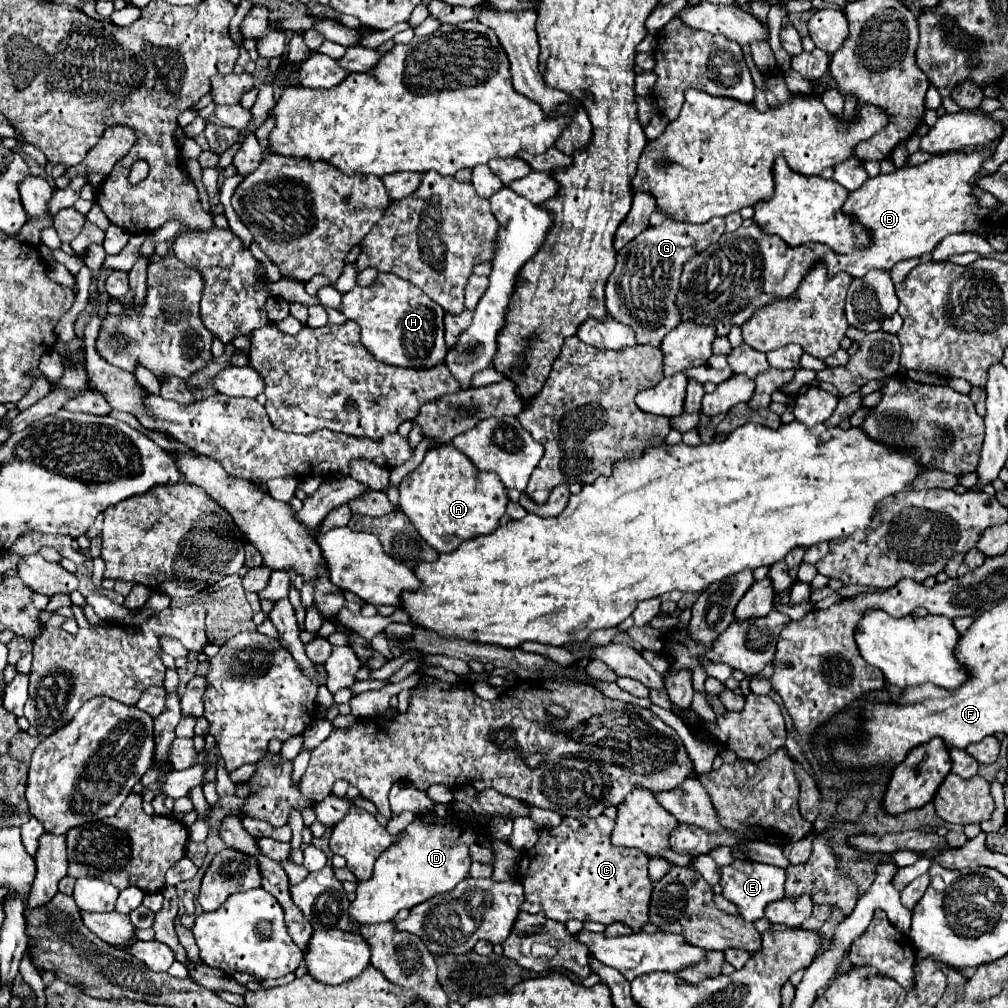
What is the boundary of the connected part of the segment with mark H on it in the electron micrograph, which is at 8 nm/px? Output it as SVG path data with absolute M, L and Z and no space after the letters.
M378 274L376 282L368 288L354 286L350 292L342 296L340 312L354 320L362 328L362 344L386 364L402 366L402 368L432 368L436 364L444 362L446 356L446 344L444 344L444 310L440 304L436 304L428 294L424 294L420 288L410 284L408 280L402 280L394 274Z

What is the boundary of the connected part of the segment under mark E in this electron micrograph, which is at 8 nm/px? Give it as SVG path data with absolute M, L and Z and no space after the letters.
M734 860L730 866L720 868L722 894L738 906L740 916L748 922L760 920L764 916L764 908L768 902L784 898L784 880L786 872L782 868L774 868L770 864L760 864L752 860Z

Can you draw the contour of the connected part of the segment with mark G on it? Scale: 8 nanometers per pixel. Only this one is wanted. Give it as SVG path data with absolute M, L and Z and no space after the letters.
M666 218L656 228L646 228L630 244L616 254L616 268L606 282L606 308L608 314L630 326L636 332L638 344L660 346L664 336L680 324L676 310L676 294L680 292L682 264L718 242L724 234L724 218L710 220L706 224L676 222Z

